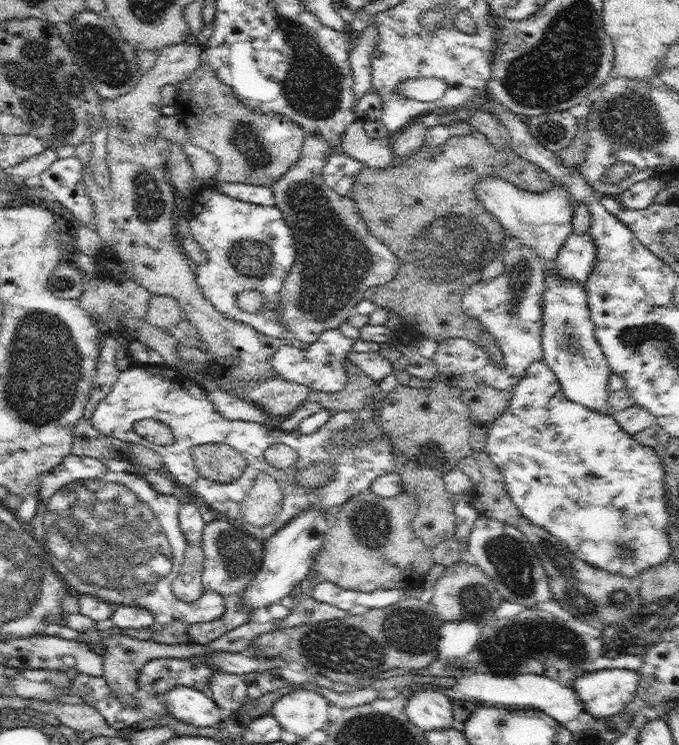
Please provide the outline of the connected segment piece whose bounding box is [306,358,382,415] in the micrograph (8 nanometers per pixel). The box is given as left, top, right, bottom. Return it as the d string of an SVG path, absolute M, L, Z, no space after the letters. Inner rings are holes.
M346 358L344 368L346 369L347 383L336 393L326 393L316 396L312 390L306 400L316 401L322 407L328 409L331 414L338 411L350 411L359 413L366 403L374 402L374 396L381 396L378 382L364 373L356 364Z

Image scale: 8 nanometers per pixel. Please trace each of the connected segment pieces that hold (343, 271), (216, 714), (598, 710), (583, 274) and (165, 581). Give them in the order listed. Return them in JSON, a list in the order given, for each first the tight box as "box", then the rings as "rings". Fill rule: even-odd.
[{"box":[271,131,399,344],"rings":[[[306,131],[302,158],[271,187],[275,206],[284,213],[284,221],[290,227],[297,246],[296,260],[284,279],[281,301],[274,312],[281,316],[278,320],[294,337],[308,344],[316,342],[326,330],[345,326],[358,303],[365,299],[366,291],[387,284],[399,271],[398,257],[366,227],[356,202],[351,198],[342,198],[324,183],[322,172],[330,152],[332,149],[321,136]]]},{"box":[158,684,224,726],"rings":[[[183,684],[166,690],[158,698],[179,721],[194,726],[219,726],[224,715],[214,699],[210,700],[199,690]]]},{"box":[571,668,639,717],"rings":[[[625,668],[603,669],[575,678],[571,686],[583,700],[585,711],[595,717],[609,717],[634,700],[639,691],[639,674]]]},{"box":[555,232,597,285],"rings":[[[589,232],[572,234],[564,241],[556,259],[555,273],[566,280],[584,285],[597,257],[596,245]]]},{"box":[28,455,225,632],"rings":[[[78,455],[65,456],[60,464],[57,464],[50,471],[44,472],[43,475],[39,476],[39,503],[37,504],[37,511],[34,519],[28,525],[28,530],[31,532],[35,540],[44,544],[45,541],[48,547],[57,557],[58,560],[64,562],[67,568],[58,568],[62,572],[64,580],[68,582],[69,591],[78,592],[78,594],[89,594],[90,596],[96,596],[108,604],[124,604],[128,606],[137,606],[147,608],[152,611],[155,622],[152,624],[152,628],[155,632],[160,632],[162,628],[168,628],[170,623],[174,621],[183,620],[185,623],[197,624],[202,622],[210,622],[216,620],[224,614],[225,611],[225,600],[221,594],[216,591],[203,591],[202,596],[194,602],[186,602],[180,600],[172,590],[173,580],[178,576],[182,564],[185,562],[185,550],[187,547],[187,540],[185,539],[184,533],[180,528],[178,520],[178,511],[181,502],[176,499],[174,494],[165,495],[156,492],[155,488],[142,476],[142,474],[131,473],[123,471],[122,473],[114,473],[110,469],[106,468],[104,462],[101,460]]]}]

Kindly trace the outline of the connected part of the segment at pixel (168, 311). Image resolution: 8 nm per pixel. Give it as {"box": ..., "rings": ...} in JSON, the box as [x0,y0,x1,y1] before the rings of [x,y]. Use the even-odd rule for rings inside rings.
{"box":[146,295,185,332],"rings":[[[152,295],[148,302],[146,323],[169,332],[170,326],[185,318],[180,304],[168,295]]]}

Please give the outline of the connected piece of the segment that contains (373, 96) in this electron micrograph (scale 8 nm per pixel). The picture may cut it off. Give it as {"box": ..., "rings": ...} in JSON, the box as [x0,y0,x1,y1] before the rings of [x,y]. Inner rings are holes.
{"box":[355,90,390,138],"rings":[[[372,90],[357,101],[355,113],[364,123],[367,135],[372,138],[390,137],[389,130],[381,119],[383,109],[382,97]]]}

